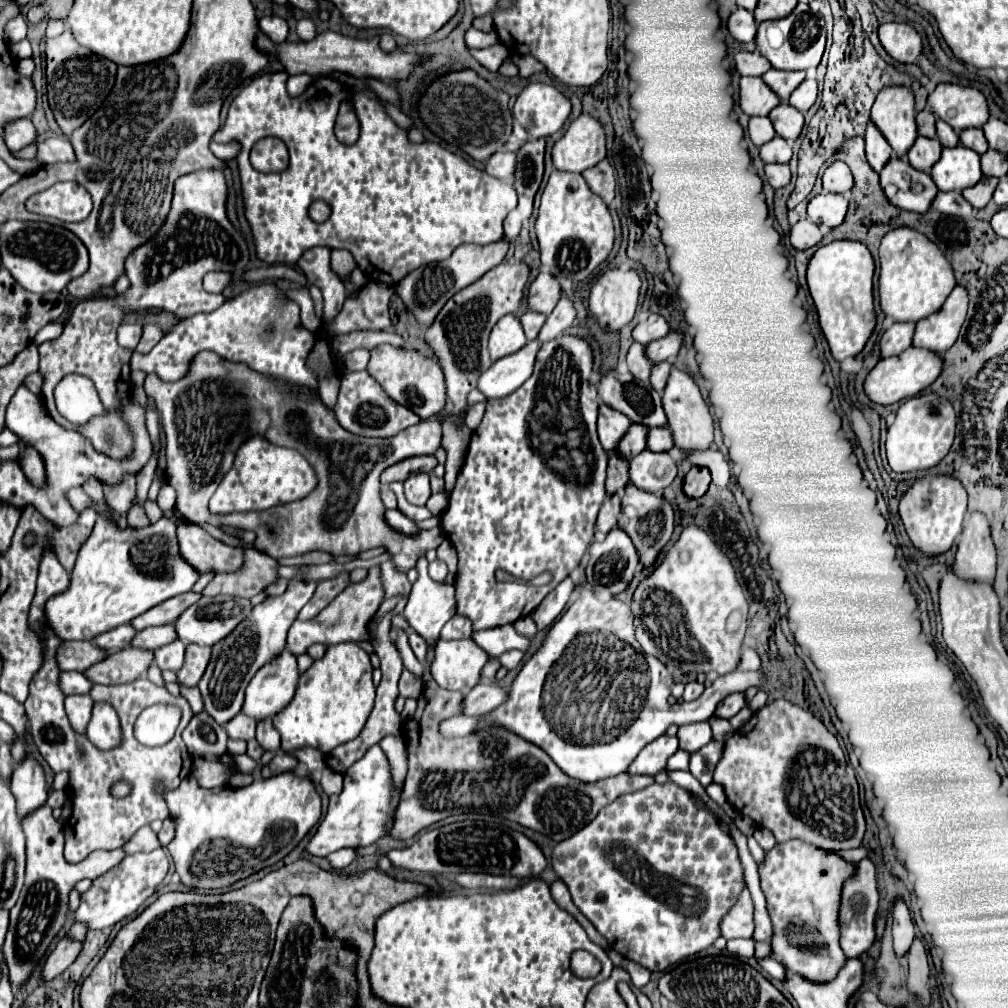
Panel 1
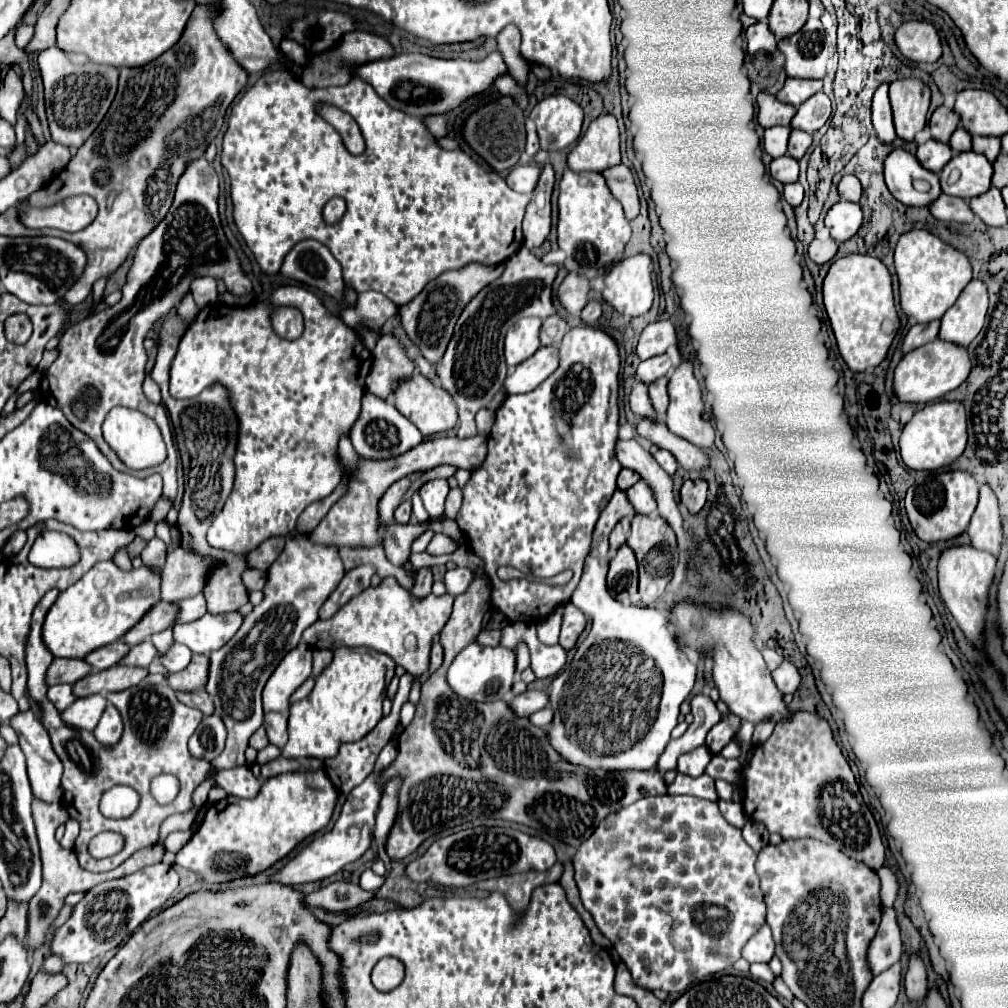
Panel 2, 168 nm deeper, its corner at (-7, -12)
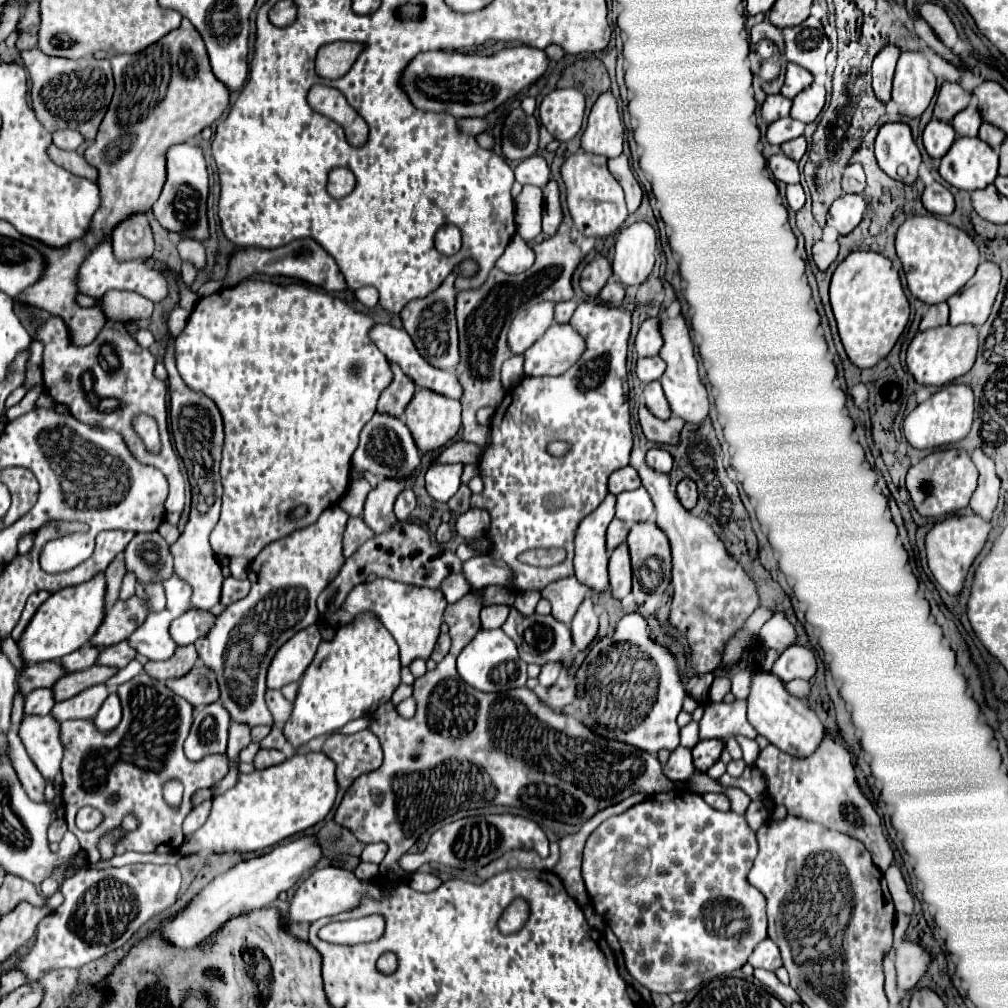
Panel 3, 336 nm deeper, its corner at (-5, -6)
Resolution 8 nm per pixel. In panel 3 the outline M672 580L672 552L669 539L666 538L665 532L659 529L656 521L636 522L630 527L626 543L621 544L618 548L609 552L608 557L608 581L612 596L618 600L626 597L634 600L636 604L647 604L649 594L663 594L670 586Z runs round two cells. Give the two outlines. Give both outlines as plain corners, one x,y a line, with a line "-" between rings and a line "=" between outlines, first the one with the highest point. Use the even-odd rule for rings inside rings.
656,521
636,522
630,527
627,536
628,549
632,566
632,593
631,598
636,604
647,604
649,594
663,594
672,580
672,552
669,539
665,532
659,529
=
627,543
609,552
608,581
614,598
622,600
631,596
632,566

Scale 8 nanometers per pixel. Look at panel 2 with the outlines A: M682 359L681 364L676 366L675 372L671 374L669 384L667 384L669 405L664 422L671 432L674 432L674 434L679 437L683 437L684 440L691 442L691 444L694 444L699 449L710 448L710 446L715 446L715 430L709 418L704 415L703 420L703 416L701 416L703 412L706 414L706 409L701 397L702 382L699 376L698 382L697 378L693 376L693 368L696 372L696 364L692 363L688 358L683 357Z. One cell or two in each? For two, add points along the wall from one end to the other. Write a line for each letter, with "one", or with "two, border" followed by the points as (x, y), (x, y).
A: one

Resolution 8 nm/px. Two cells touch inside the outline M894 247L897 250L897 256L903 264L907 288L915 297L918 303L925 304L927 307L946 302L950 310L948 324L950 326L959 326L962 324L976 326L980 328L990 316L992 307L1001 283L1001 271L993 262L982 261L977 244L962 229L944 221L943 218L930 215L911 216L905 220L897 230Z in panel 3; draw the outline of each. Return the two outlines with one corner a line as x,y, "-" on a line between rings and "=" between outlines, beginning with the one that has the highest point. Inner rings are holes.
930,215
911,216
897,230
894,247
903,264
907,288
927,307
946,302
975,275
981,261
977,244
962,229
=
981,260
969,282
946,300
950,310
948,324
982,327
994,307
1001,277
997,265

